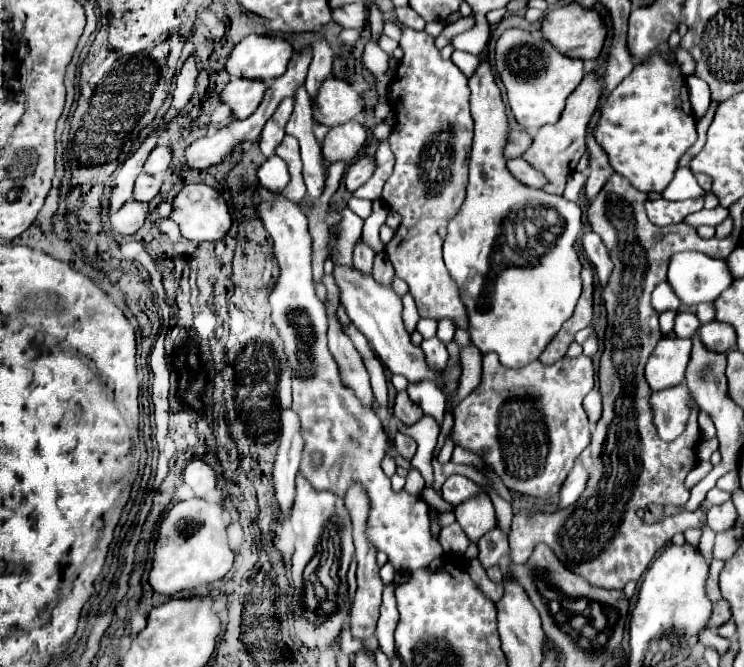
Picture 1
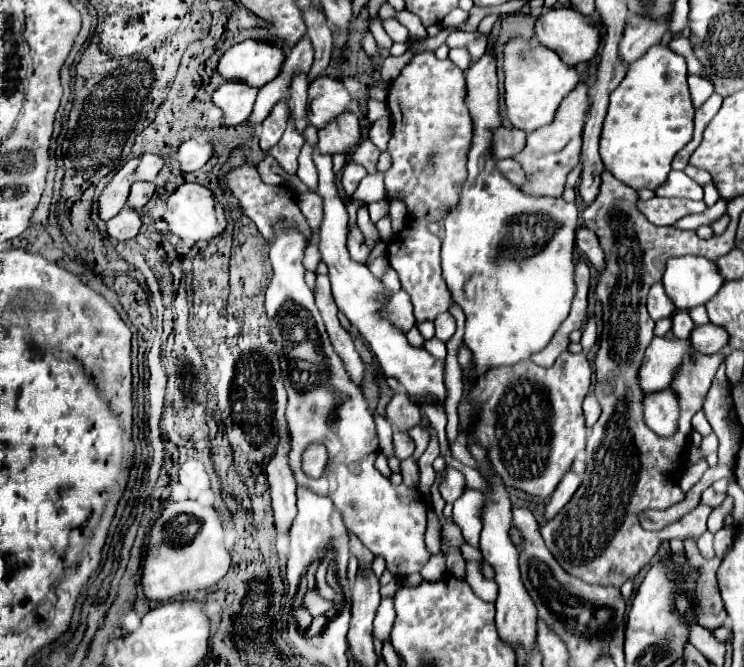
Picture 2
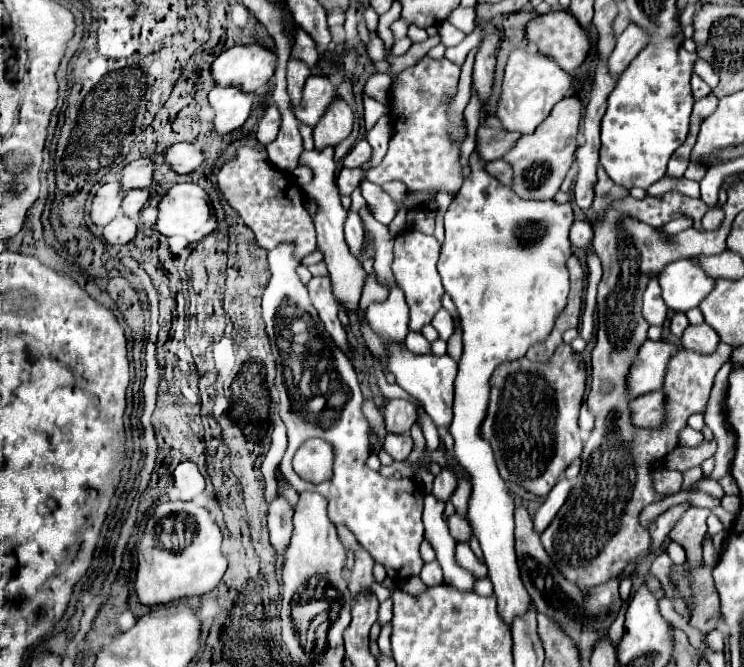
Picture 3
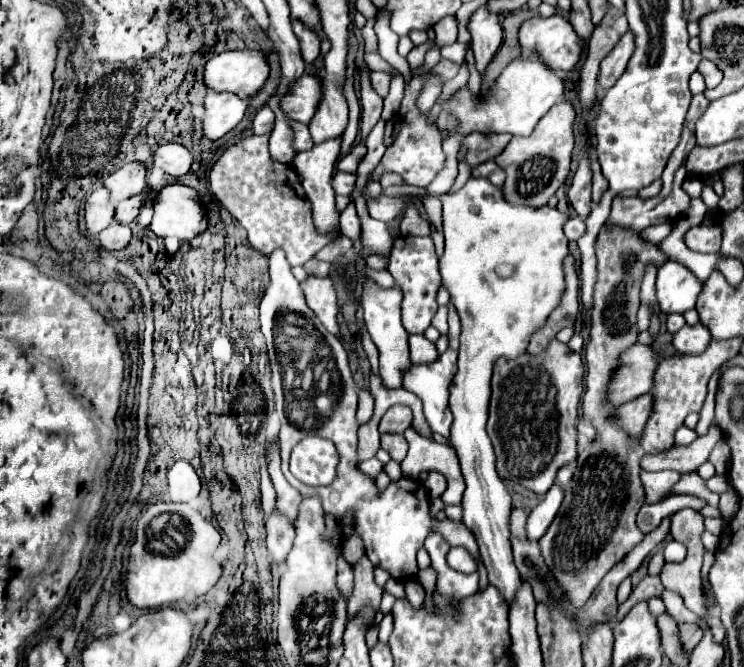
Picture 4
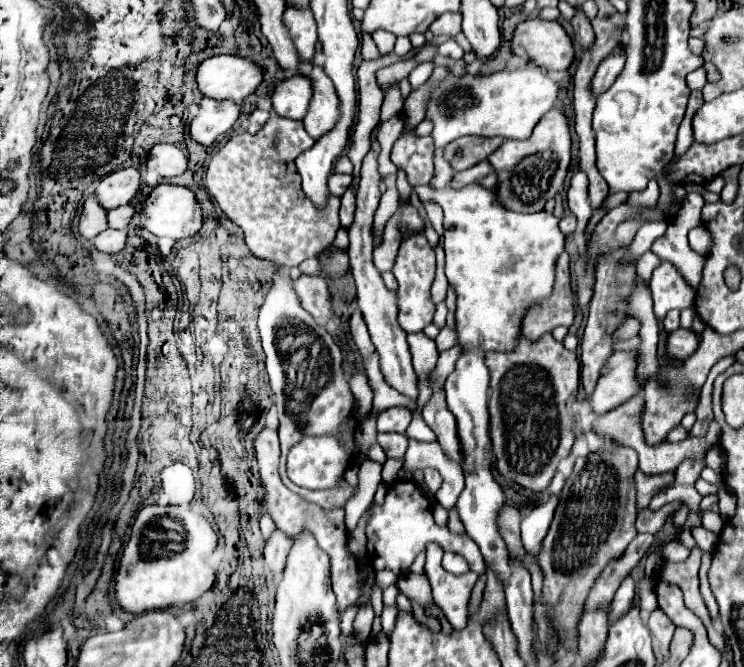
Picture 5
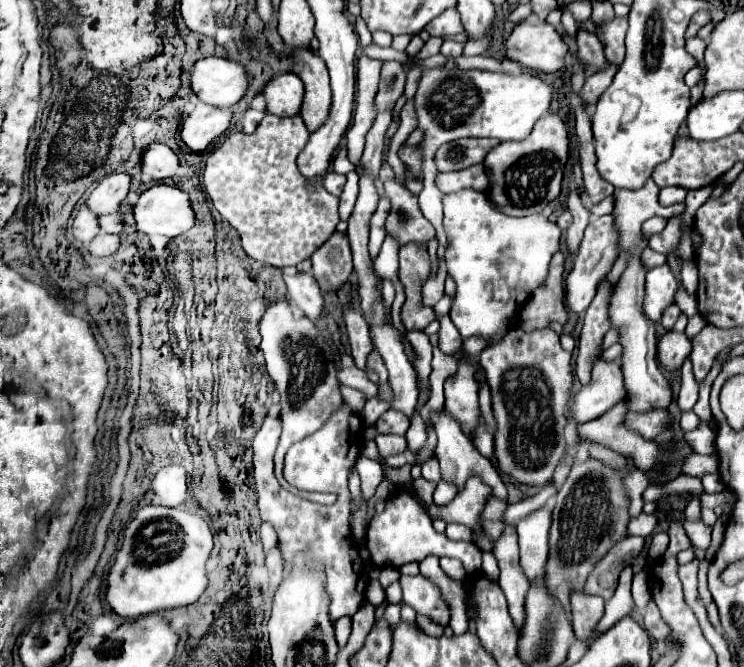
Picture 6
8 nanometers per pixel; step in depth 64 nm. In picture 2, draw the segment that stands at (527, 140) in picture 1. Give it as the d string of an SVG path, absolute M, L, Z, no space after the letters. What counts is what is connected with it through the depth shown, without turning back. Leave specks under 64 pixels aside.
M498 128L494 134L494 158L512 158L526 144L526 132L514 128Z

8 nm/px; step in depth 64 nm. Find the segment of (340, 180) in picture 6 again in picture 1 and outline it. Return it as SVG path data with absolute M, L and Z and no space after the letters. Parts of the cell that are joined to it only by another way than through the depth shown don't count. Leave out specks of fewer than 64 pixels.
M362 156L358 158L346 172L344 176L344 182L346 182L346 188L350 192L356 192L376 170L376 160L374 158L368 158L368 156Z

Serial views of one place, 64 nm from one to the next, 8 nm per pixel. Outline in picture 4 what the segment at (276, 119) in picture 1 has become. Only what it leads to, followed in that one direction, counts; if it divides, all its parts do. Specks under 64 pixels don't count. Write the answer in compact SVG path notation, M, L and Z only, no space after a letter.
M264 106L262 110L258 110L258 114L254 116L254 134L262 136L262 134L270 134L274 128L274 112L270 106Z

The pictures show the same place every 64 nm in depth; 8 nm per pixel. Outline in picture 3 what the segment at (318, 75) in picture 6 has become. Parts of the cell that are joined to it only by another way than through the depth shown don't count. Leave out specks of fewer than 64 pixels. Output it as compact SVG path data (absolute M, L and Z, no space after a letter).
M344 100L332 102L332 108L328 108L326 116L320 120L318 126L314 126L314 142L316 148L336 148L342 140L350 136L354 128L354 112Z

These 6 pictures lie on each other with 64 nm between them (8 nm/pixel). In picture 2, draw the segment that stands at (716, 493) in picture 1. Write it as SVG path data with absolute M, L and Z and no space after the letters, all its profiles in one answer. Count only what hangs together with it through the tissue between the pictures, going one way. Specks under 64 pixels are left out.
M708 488L708 490L702 494L702 504L708 504L708 506L716 508L716 506L720 506L720 504L724 502L724 498L726 498L726 494L716 494L712 488Z

